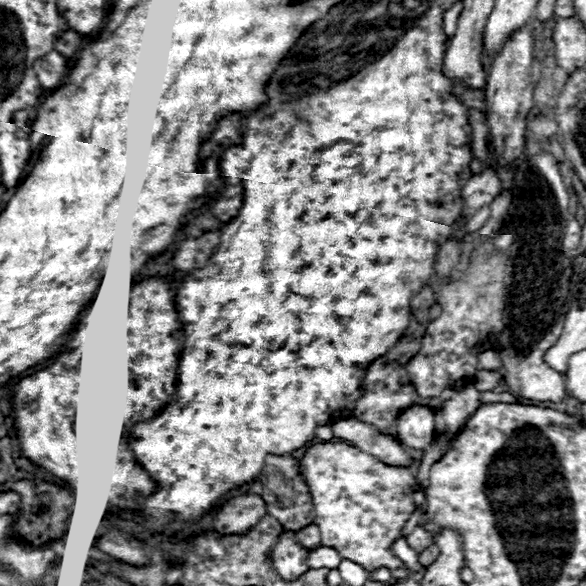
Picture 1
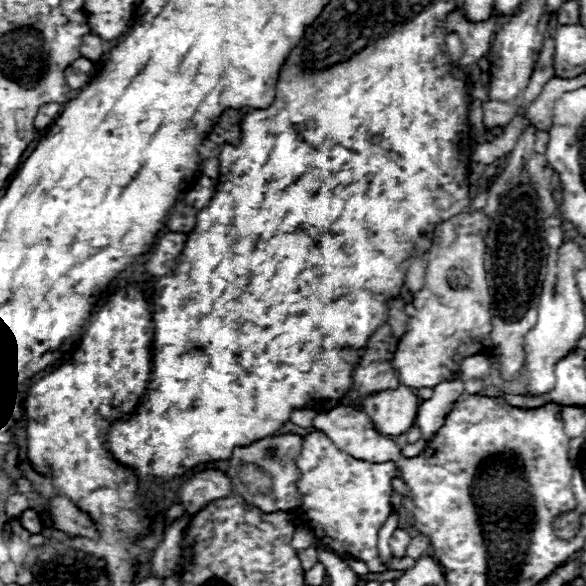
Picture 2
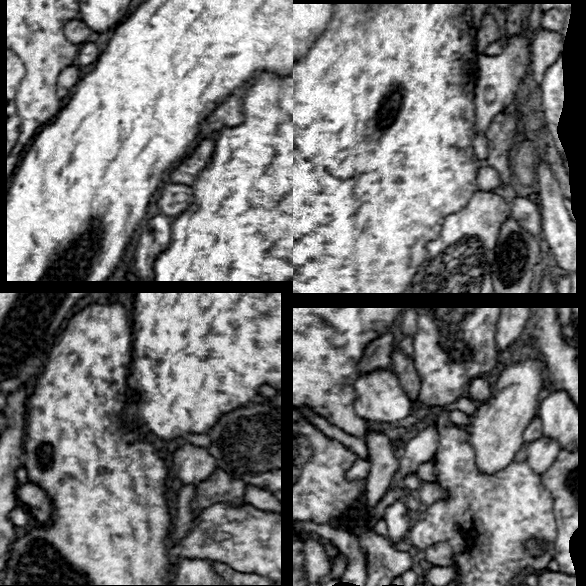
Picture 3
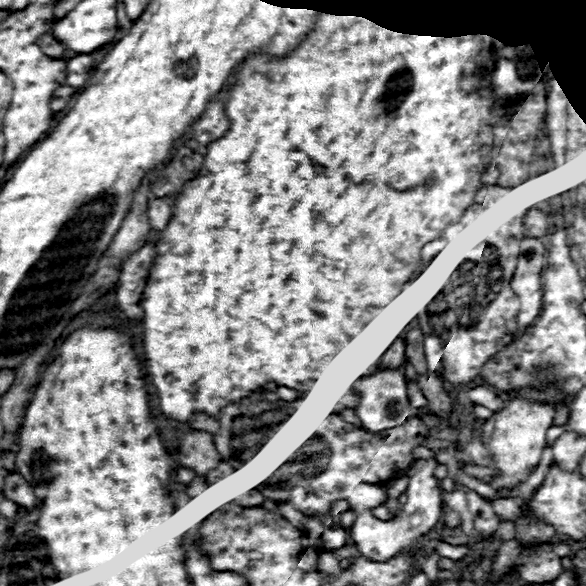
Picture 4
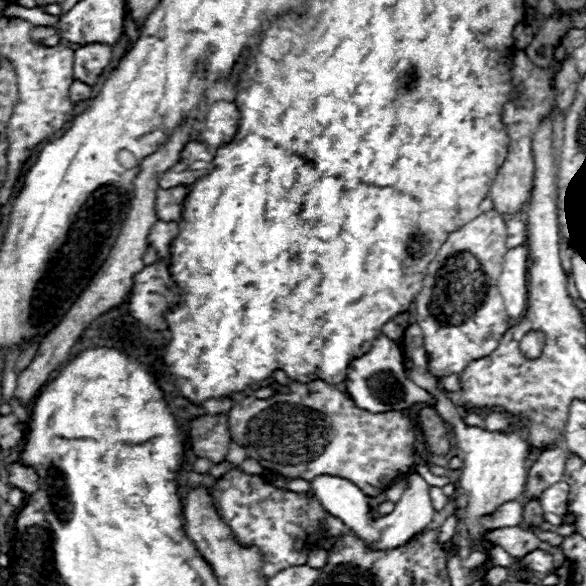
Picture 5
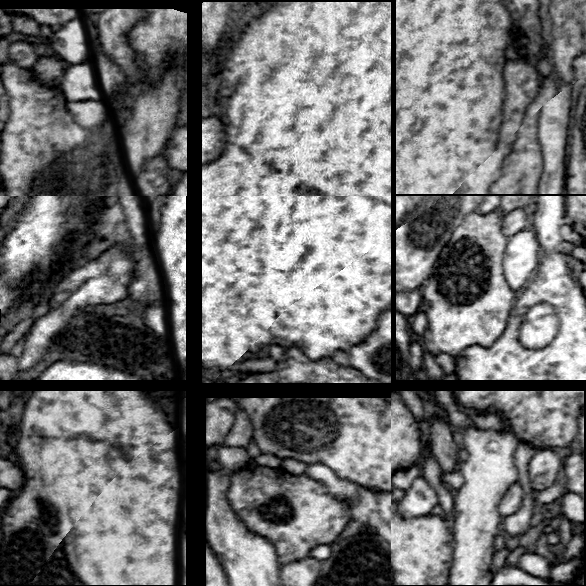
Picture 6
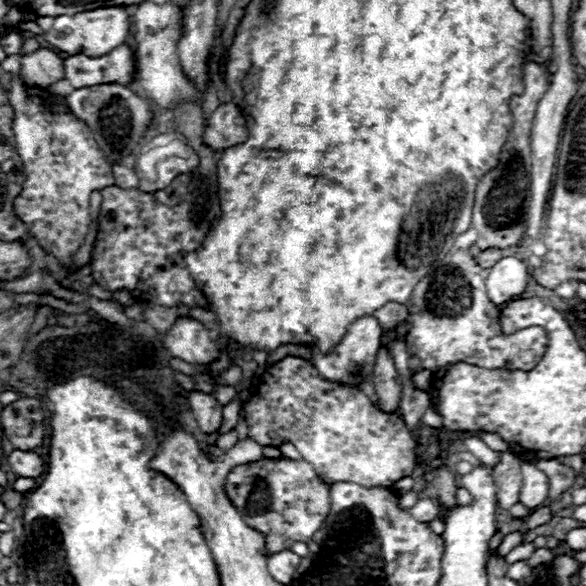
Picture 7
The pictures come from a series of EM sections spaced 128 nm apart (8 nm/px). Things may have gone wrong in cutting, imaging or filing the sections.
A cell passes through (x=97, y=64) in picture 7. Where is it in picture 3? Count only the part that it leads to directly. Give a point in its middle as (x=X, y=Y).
(x=88, y=54)

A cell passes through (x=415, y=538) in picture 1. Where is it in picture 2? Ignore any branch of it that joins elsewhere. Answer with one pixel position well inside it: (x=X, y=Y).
(x=400, y=541)

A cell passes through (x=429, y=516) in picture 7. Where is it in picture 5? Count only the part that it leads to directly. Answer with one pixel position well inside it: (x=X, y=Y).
(x=414, y=512)

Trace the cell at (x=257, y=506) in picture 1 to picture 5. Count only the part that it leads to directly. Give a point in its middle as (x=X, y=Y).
(x=210, y=434)

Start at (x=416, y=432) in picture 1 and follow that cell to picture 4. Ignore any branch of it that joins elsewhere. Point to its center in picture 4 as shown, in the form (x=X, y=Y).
(x=383, y=404)

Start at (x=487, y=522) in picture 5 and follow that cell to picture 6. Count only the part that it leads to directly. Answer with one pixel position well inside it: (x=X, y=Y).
(x=512, y=501)

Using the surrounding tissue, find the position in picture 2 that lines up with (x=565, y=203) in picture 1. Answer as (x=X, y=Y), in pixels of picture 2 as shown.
(x=549, y=199)

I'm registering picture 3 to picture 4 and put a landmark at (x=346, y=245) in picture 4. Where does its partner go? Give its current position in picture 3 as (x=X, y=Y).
(x=345, y=249)

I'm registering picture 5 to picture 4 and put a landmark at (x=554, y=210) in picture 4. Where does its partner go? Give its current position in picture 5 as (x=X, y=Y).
(x=542, y=212)

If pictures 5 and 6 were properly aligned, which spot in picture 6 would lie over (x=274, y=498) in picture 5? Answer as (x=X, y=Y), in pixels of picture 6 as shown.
(x=281, y=498)

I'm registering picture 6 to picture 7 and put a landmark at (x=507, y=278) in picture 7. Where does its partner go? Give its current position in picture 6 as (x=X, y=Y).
(x=518, y=255)

